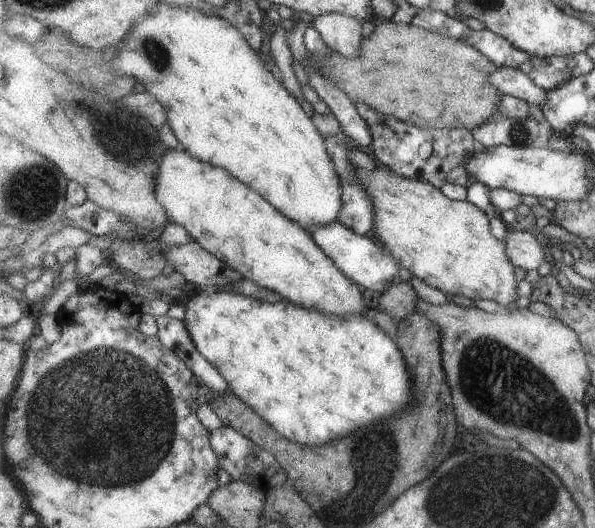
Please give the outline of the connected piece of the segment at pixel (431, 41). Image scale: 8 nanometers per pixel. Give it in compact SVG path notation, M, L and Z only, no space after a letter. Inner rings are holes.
M395 20L391 21L380 21L377 23L377 27L373 34L364 38L364 43L362 46L362 55L358 57L348 57L340 52L337 52L331 48L331 51L323 53L322 55L311 54L308 61L302 64L307 70L312 69L316 71L319 75L323 75L326 79L329 79L336 87L344 90L355 102L368 104L371 108L378 110L382 115L389 115L392 117L397 117L398 119L404 120L409 124L432 129L460 129L466 128L473 131L477 126L486 123L493 115L500 112L500 102L505 96L499 87L496 87L491 81L490 76L497 69L501 67L497 63L494 63L487 55L484 55L478 48L473 45L467 44L464 40L459 40L443 33L436 33L433 31L428 31L427 29L418 27L417 25L412 25L409 23L398 23Z

